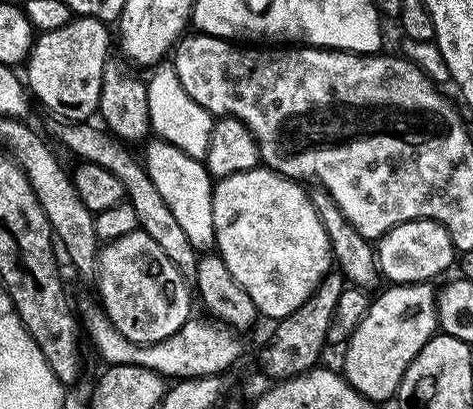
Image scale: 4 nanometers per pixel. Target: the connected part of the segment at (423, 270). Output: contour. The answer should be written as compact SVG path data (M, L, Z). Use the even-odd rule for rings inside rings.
M417 218L404 224L396 224L377 239L376 257L381 277L387 283L407 286L413 282L429 283L434 280L430 278L444 273L453 262L455 265L456 251L448 232L439 222Z

